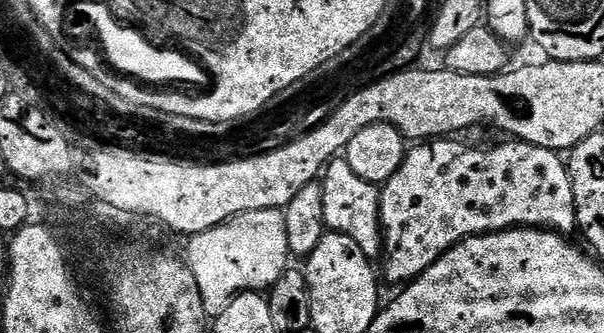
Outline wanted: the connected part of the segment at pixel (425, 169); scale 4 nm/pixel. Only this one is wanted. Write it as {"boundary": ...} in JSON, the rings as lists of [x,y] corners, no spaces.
{"boundary":[[[435,138],[430,142],[416,143],[408,151],[397,174],[393,174],[393,178],[389,178],[386,184],[382,185],[379,198],[379,217],[385,241],[385,257],[387,256],[387,276],[393,283],[403,286],[415,280],[429,266],[433,266],[433,262],[442,258],[449,249],[460,244],[462,240],[468,240],[471,236],[486,236],[488,232],[506,232],[508,228],[545,228],[560,234],[571,234],[571,231],[573,233],[576,231],[575,195],[568,161],[560,153],[545,150],[541,146],[522,142],[507,143],[511,144],[499,144],[496,148],[466,148],[459,138]]]}

